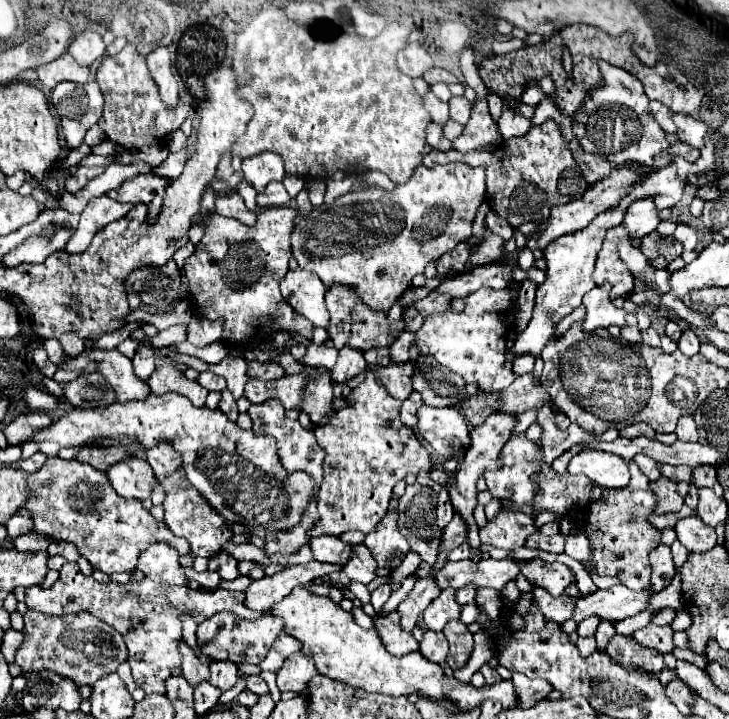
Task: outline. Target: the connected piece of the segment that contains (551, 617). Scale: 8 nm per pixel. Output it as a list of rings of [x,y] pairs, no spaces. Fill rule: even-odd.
[[[570,585],[570,589],[566,589],[566,593],[558,599],[550,597],[550,593],[546,593],[544,589],[534,589],[530,603],[534,603],[540,609],[540,613],[546,621],[562,623],[562,621],[570,619],[570,609],[574,609],[574,601],[578,597],[580,597],[580,591],[576,585]]]

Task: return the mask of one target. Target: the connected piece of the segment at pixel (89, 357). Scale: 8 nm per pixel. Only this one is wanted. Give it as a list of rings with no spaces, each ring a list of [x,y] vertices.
[[[92,347],[90,351],[84,351],[76,359],[66,357],[62,367],[68,371],[74,369],[78,375],[100,373],[108,381],[108,385],[114,389],[116,401],[120,403],[142,401],[150,395],[148,385],[144,381],[138,381],[138,377],[134,377],[132,361],[122,353],[118,353],[116,349],[106,351],[106,349]]]

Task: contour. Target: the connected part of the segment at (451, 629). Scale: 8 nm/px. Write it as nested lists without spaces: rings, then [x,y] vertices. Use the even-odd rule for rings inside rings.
[[[450,621],[442,631],[450,643],[450,653],[446,657],[446,663],[452,669],[460,669],[466,665],[470,653],[472,653],[472,633],[462,621]]]

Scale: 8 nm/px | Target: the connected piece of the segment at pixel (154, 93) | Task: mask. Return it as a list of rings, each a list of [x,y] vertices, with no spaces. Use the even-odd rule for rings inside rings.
[[[126,45],[118,55],[106,57],[96,73],[96,81],[104,95],[104,111],[98,125],[104,129],[106,137],[126,149],[138,149],[144,145],[158,145],[166,135],[176,131],[182,121],[188,117],[184,103],[178,103],[178,109],[162,109],[158,97],[158,87],[146,69],[144,57],[136,51],[134,45]]]

